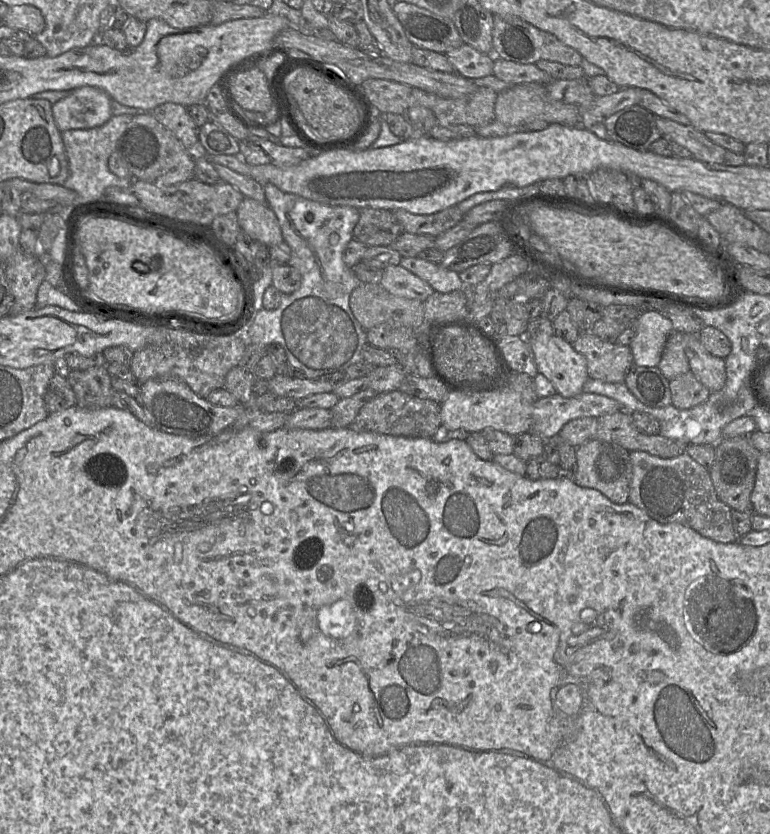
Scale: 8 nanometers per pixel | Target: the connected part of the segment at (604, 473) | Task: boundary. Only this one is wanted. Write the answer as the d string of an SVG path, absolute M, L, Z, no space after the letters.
M593 438L576 448L576 459L573 480L577 485L595 489L615 504L629 503L632 463L628 450L618 444Z

